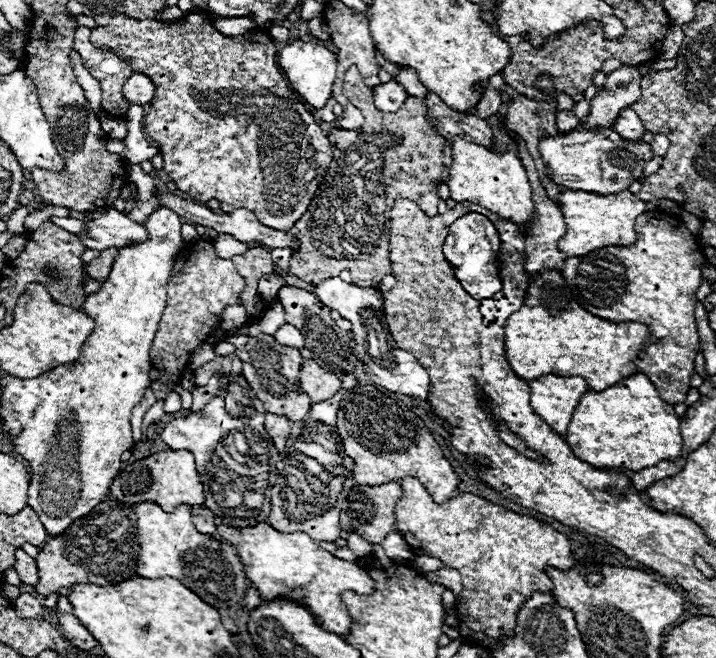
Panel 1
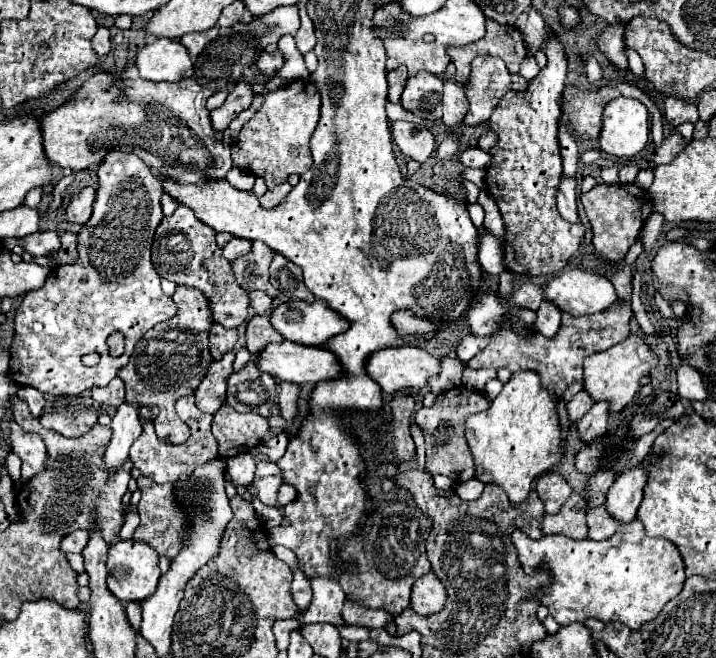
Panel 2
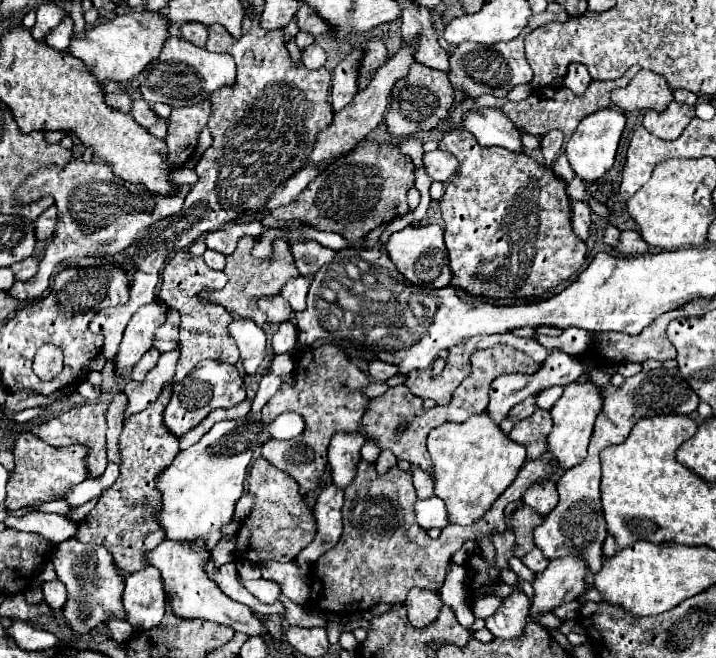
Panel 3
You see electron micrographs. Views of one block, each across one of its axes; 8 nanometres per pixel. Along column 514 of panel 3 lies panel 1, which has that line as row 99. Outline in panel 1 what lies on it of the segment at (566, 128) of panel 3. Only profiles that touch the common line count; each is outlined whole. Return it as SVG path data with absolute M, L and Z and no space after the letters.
M76 28L74 50L80 52L84 68L100 82L102 88L102 108L114 116L122 118L128 110L128 102L122 96L122 86L132 76L132 68L116 54L96 48L90 38L90 28Z

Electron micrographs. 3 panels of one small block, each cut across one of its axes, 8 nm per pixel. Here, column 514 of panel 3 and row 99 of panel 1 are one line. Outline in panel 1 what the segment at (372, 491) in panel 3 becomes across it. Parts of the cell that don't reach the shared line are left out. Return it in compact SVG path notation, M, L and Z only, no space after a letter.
M500 74L492 76L492 80L486 84L486 88L484 88L484 92L482 92L480 102L476 104L476 108L474 108L472 112L474 112L476 116L480 116L480 118L490 118L490 116L494 116L494 114L500 110L500 106L502 106L500 92L502 92L504 88L506 88L504 78L502 78Z

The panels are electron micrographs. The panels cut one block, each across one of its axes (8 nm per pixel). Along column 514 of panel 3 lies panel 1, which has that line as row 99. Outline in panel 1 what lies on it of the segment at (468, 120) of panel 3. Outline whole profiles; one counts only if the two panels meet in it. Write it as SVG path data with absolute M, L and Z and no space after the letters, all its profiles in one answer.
M132 74L122 88L122 94L124 98L128 98L130 104L142 104L142 106L152 102L154 92L156 92L156 86L146 74Z

